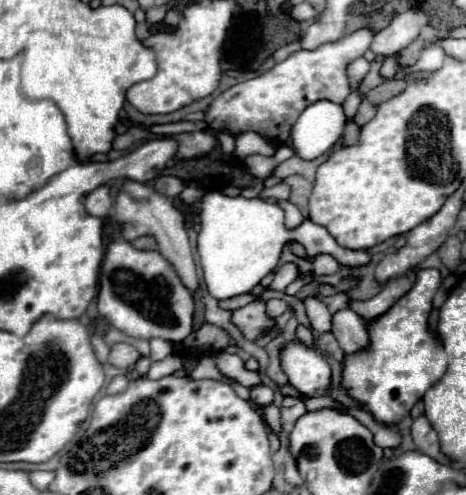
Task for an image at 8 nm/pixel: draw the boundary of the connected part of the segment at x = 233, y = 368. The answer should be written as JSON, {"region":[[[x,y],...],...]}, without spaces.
{"region":[[[218,352],[216,354],[216,364],[218,364],[218,370],[222,372],[222,376],[226,380],[234,380],[234,382],[240,382],[242,386],[246,388],[252,388],[260,382],[260,376],[258,372],[250,372],[246,366],[244,366],[244,360],[236,354],[226,354],[226,352]]]}

